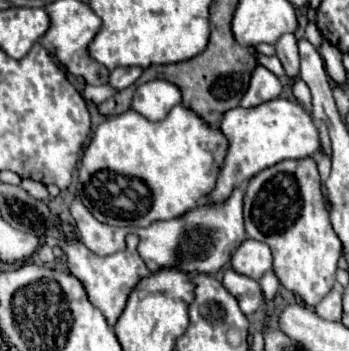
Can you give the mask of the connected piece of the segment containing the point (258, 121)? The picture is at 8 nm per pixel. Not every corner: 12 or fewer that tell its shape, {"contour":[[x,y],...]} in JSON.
{"contour":[[274,98],[232,108],[212,202],[256,172],[320,152],[314,118]]}

